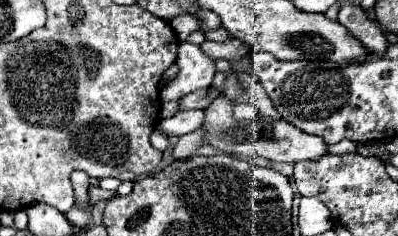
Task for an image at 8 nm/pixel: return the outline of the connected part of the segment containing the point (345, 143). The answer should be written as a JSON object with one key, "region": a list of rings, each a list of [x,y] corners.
{"region":[[[341,140],[341,142],[337,142],[337,144],[333,144],[333,146],[327,146],[327,152],[333,152],[333,154],[349,154],[349,152],[355,152],[355,148],[357,148],[357,144],[355,142],[349,142],[349,140]]]}

